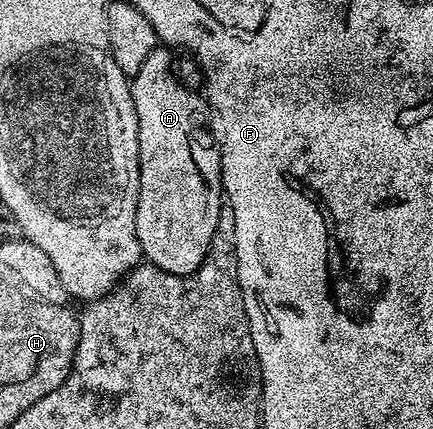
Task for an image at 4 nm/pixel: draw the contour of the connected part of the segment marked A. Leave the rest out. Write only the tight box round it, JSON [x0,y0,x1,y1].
[131,48,225,274]

